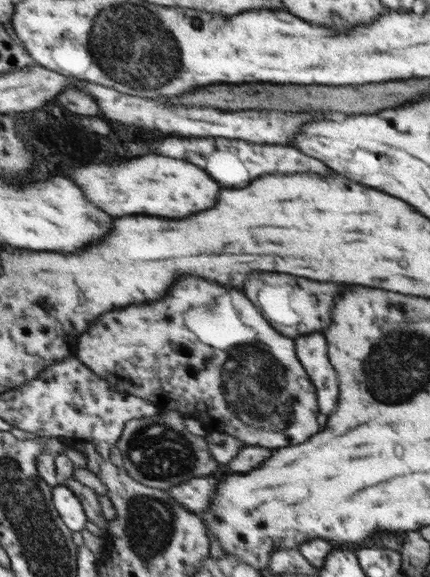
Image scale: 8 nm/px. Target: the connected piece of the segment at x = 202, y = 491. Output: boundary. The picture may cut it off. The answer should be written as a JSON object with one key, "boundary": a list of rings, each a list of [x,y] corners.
{"boundary":[[[208,476],[208,478],[198,478],[198,480],[188,480],[182,484],[168,488],[168,495],[174,497],[184,509],[194,514],[200,514],[208,510],[213,502],[214,492],[218,486],[220,478]]]}

